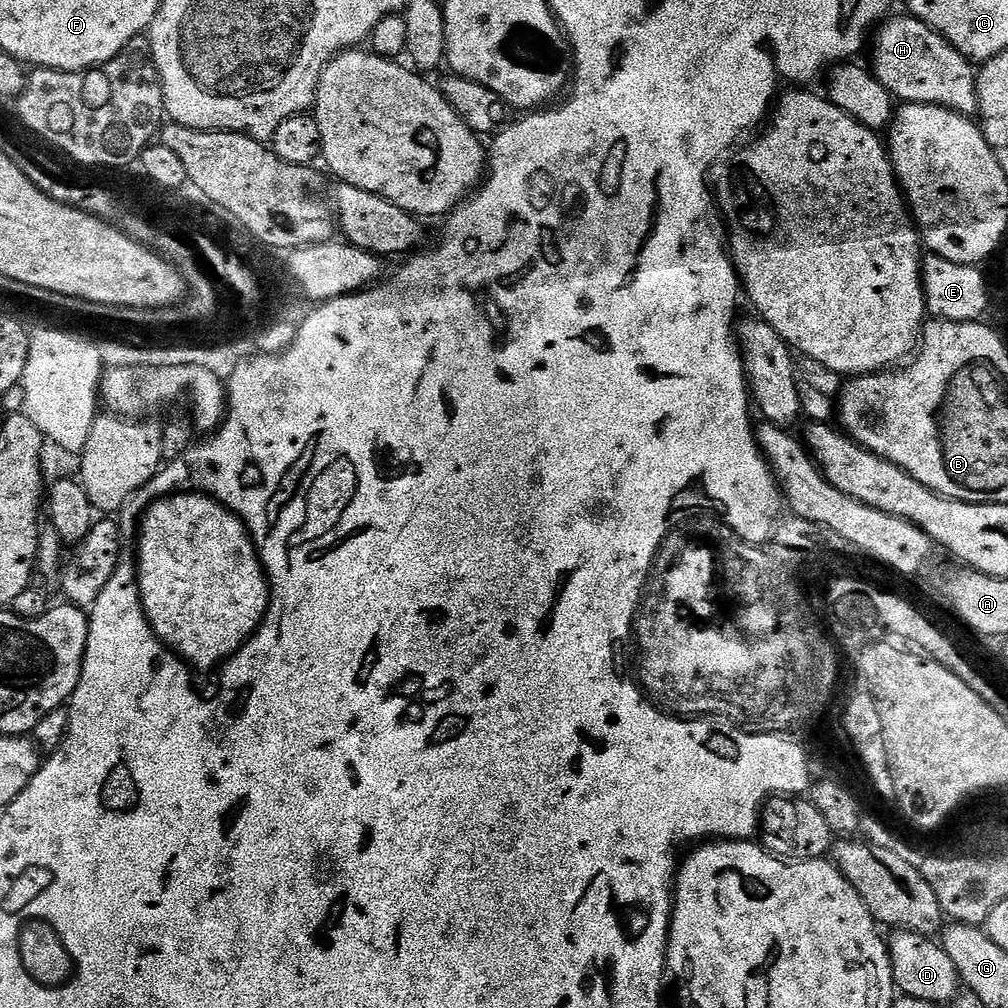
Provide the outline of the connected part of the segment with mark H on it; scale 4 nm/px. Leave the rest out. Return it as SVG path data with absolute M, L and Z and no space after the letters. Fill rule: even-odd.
M893 15L879 25L871 45L872 75L878 78L878 82L882 82L882 86L886 86L886 90L890 90L897 101L905 104L937 104L971 117L978 108L977 69L973 61L954 50L954 46L950 46L950 42L946 42L942 34L938 34L915 16L903 15Z

